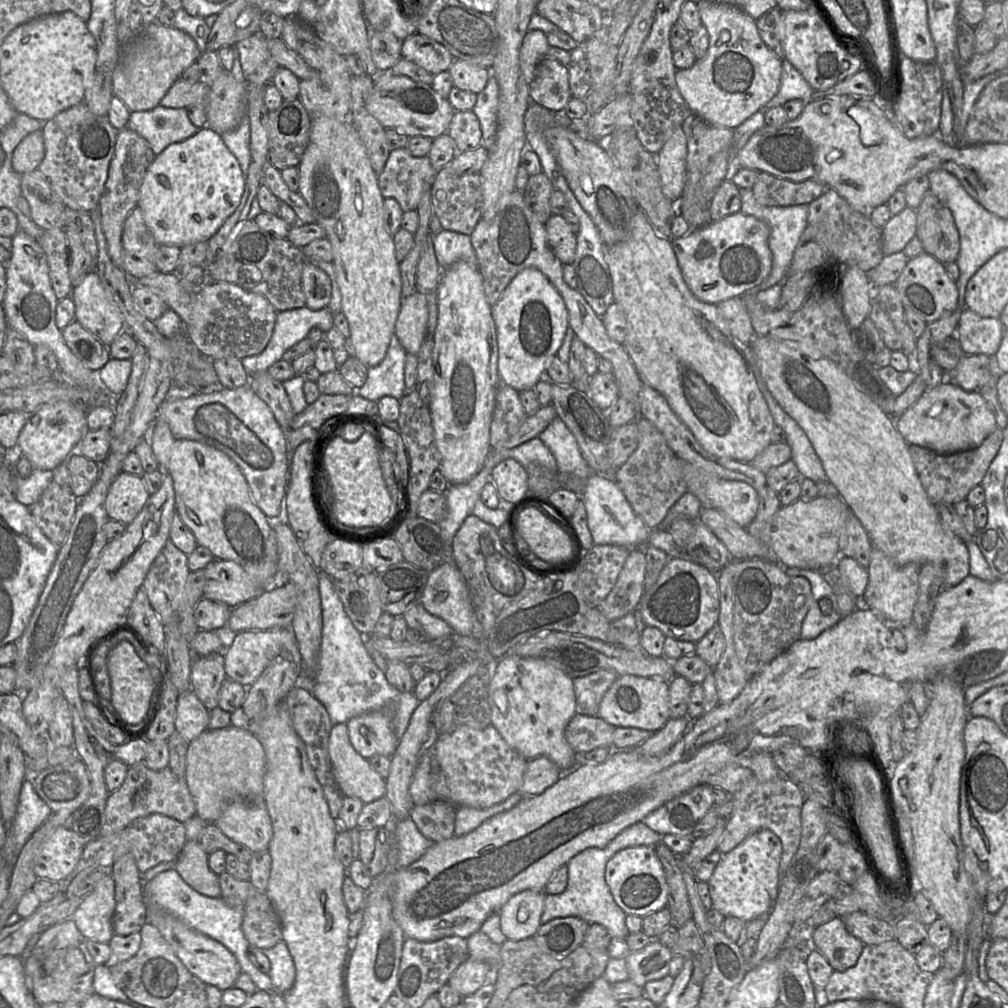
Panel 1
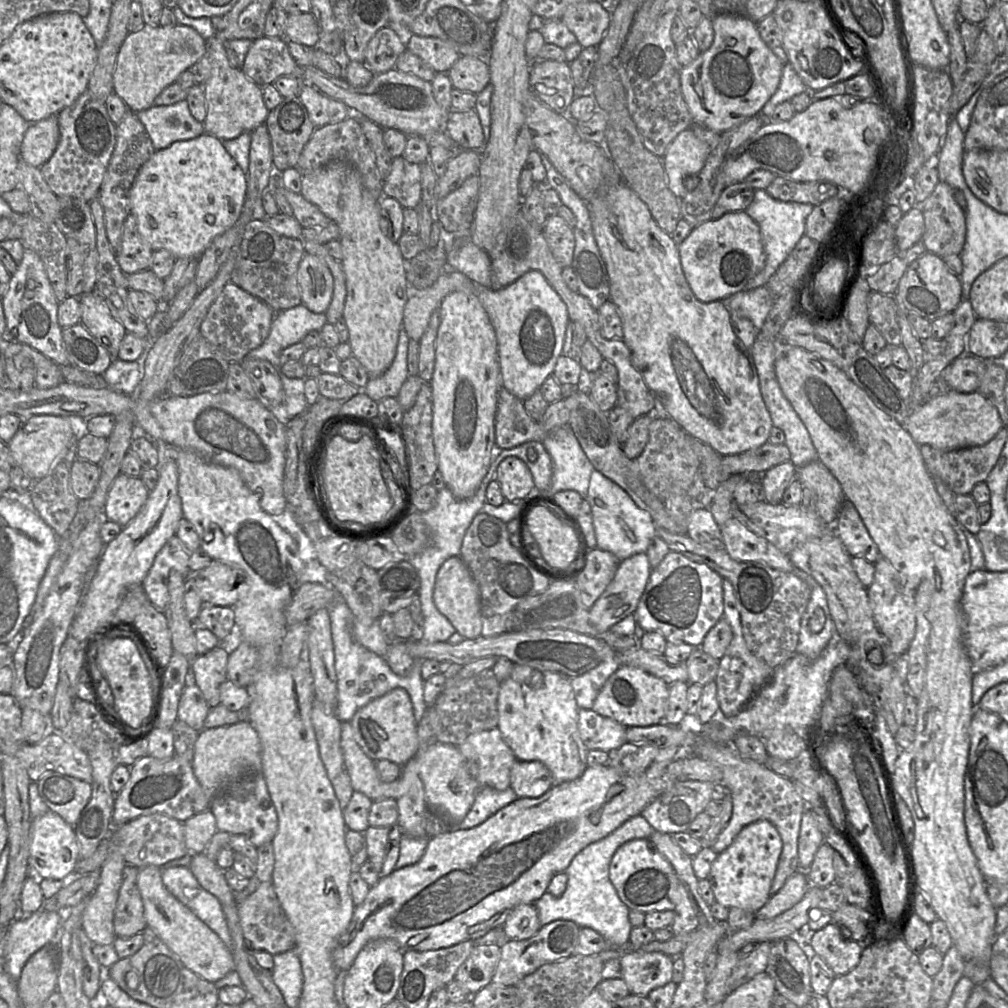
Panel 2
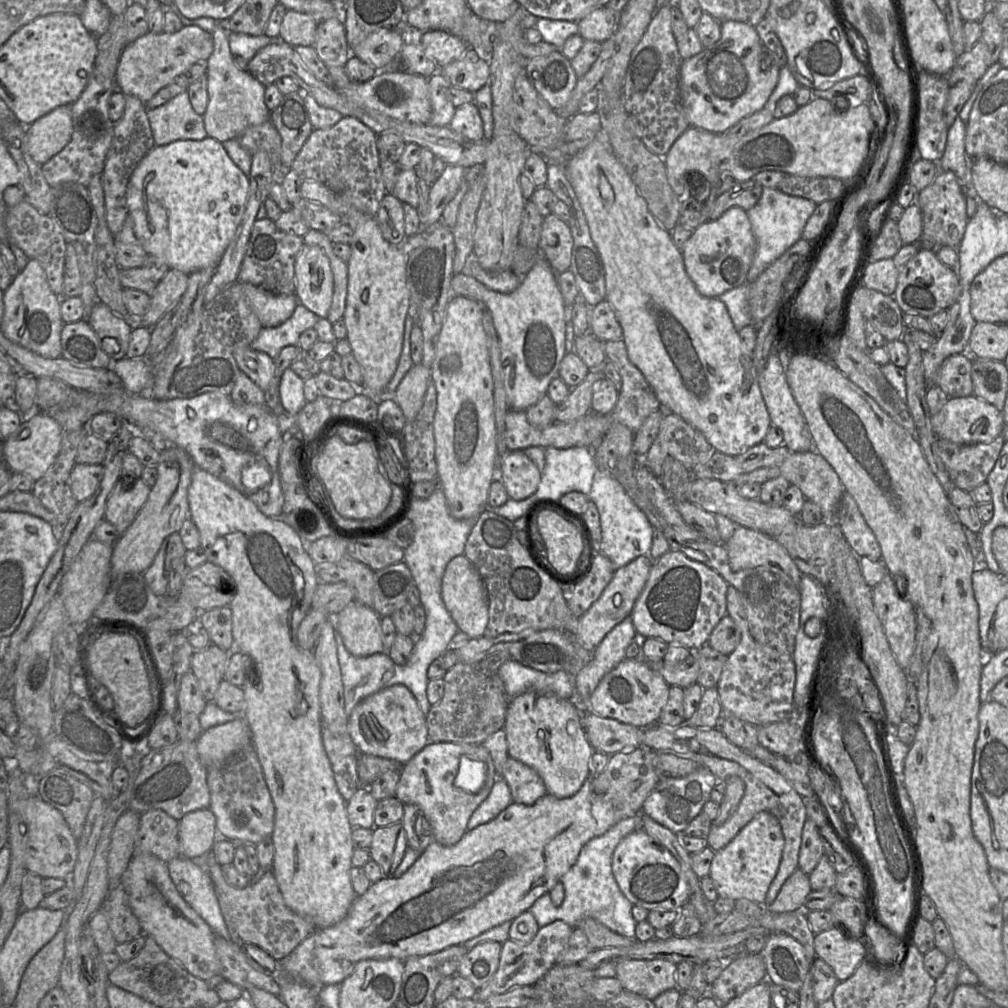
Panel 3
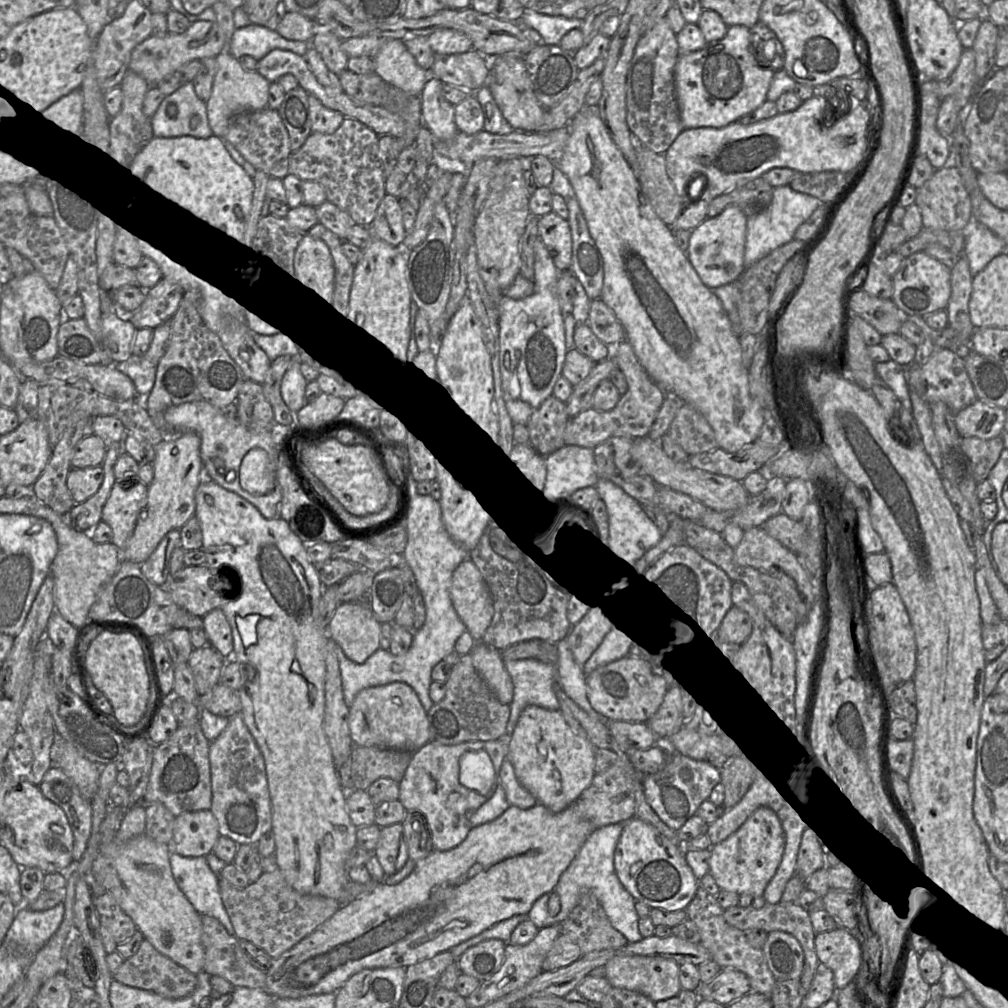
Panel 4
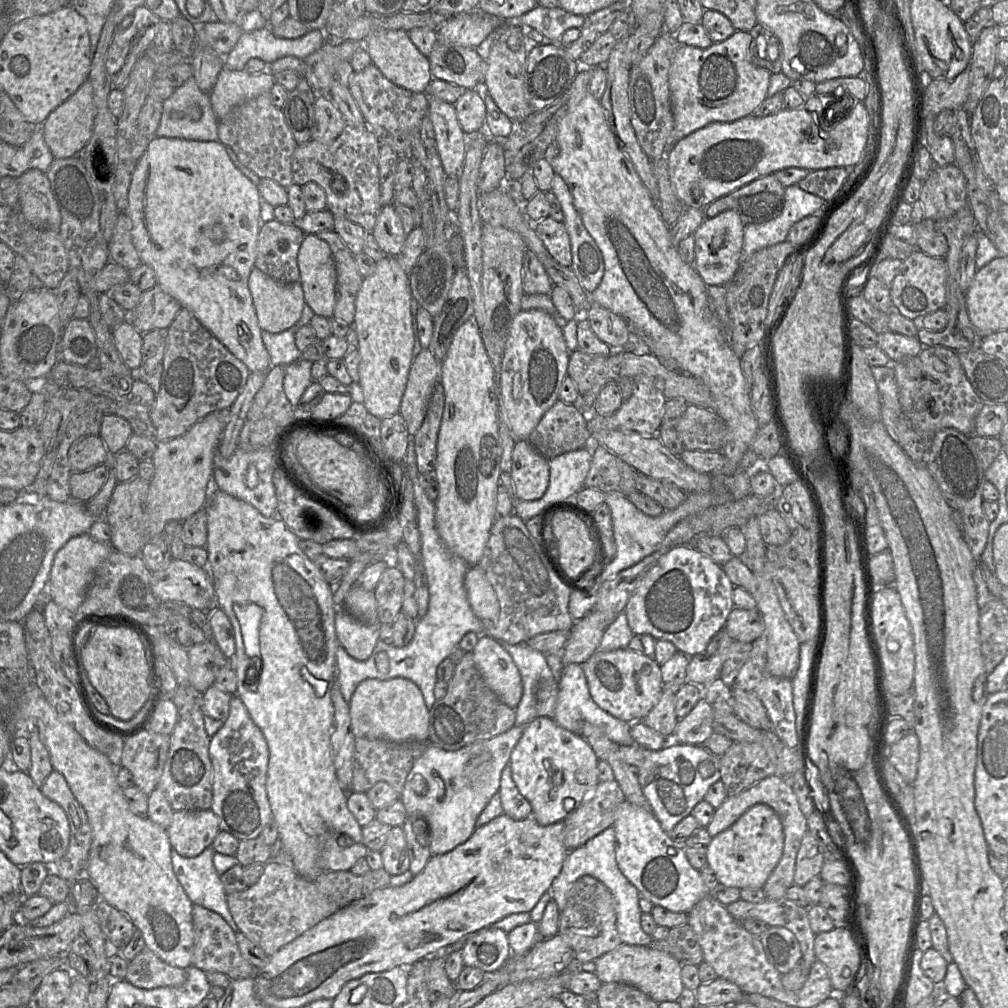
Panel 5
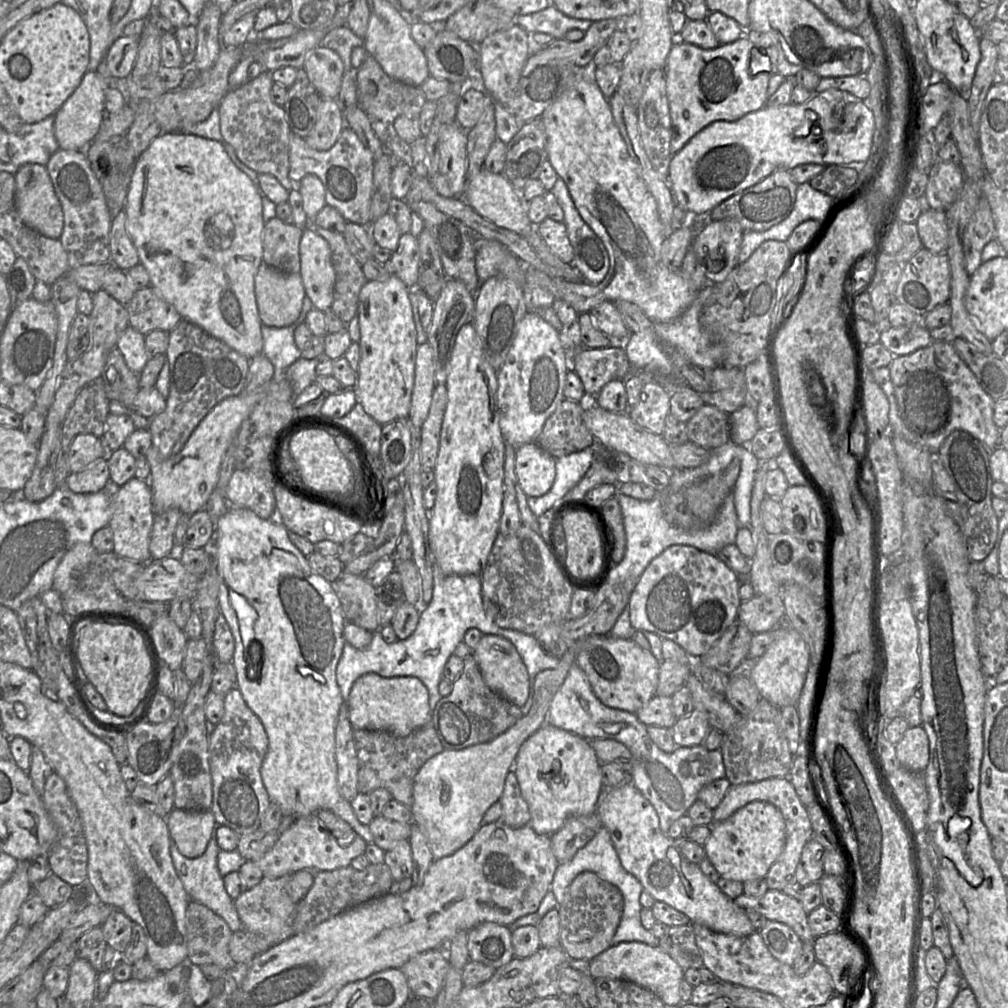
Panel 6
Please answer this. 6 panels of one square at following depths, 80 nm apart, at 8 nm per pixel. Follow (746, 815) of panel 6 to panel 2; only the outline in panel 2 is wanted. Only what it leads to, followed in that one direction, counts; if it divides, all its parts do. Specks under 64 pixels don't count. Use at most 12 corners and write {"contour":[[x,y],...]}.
{"contour":[[745,826],[707,877],[715,901],[756,913],[769,900],[782,839]]}

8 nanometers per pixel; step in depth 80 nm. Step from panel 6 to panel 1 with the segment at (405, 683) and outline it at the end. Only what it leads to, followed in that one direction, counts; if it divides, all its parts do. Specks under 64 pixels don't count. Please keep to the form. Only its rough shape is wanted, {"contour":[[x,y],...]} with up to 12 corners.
{"contour":[[391,712],[359,715],[346,725],[367,760],[399,745]]}

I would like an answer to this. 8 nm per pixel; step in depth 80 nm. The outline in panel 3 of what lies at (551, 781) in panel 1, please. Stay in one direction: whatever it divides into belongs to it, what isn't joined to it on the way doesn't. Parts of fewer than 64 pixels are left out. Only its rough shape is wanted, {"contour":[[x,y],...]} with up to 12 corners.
{"contour":[[508,757],[501,778],[513,802],[532,805],[547,794],[538,773]]}

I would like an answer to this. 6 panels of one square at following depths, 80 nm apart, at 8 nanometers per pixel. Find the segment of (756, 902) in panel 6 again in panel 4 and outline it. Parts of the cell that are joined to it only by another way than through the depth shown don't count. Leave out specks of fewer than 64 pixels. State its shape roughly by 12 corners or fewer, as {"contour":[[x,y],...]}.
{"contour":[[793,902],[760,909],[736,905],[723,916],[744,932],[779,930],[794,936],[804,954],[800,977],[808,992],[819,962],[807,912]]}

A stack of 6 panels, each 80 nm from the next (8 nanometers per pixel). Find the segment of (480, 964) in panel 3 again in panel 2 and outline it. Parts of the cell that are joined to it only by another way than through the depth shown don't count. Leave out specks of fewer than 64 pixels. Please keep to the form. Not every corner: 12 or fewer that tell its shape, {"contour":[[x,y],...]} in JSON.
{"contour":[[474,946],[454,980],[475,994],[492,982],[501,948]]}

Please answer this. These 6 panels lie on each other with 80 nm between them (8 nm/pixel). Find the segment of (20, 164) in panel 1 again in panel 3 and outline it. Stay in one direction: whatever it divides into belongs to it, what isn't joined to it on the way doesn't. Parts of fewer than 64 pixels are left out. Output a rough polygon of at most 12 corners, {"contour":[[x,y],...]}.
{"contour":[[70,105],[26,126],[28,152],[39,164],[70,141]]}

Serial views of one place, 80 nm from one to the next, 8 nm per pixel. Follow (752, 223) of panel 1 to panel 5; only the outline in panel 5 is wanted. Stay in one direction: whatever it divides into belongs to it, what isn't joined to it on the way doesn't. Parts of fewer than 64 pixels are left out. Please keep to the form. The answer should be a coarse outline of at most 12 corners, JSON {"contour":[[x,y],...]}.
{"contour":[[734,210],[693,233],[694,267],[707,286],[739,269],[745,224]]}

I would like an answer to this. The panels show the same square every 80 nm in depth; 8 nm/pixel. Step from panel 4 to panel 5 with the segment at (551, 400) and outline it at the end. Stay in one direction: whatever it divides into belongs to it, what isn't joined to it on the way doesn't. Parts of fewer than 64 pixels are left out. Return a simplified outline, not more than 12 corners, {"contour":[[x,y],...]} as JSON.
{"contour":[[558,399],[527,441],[546,459],[591,448],[585,413]]}

